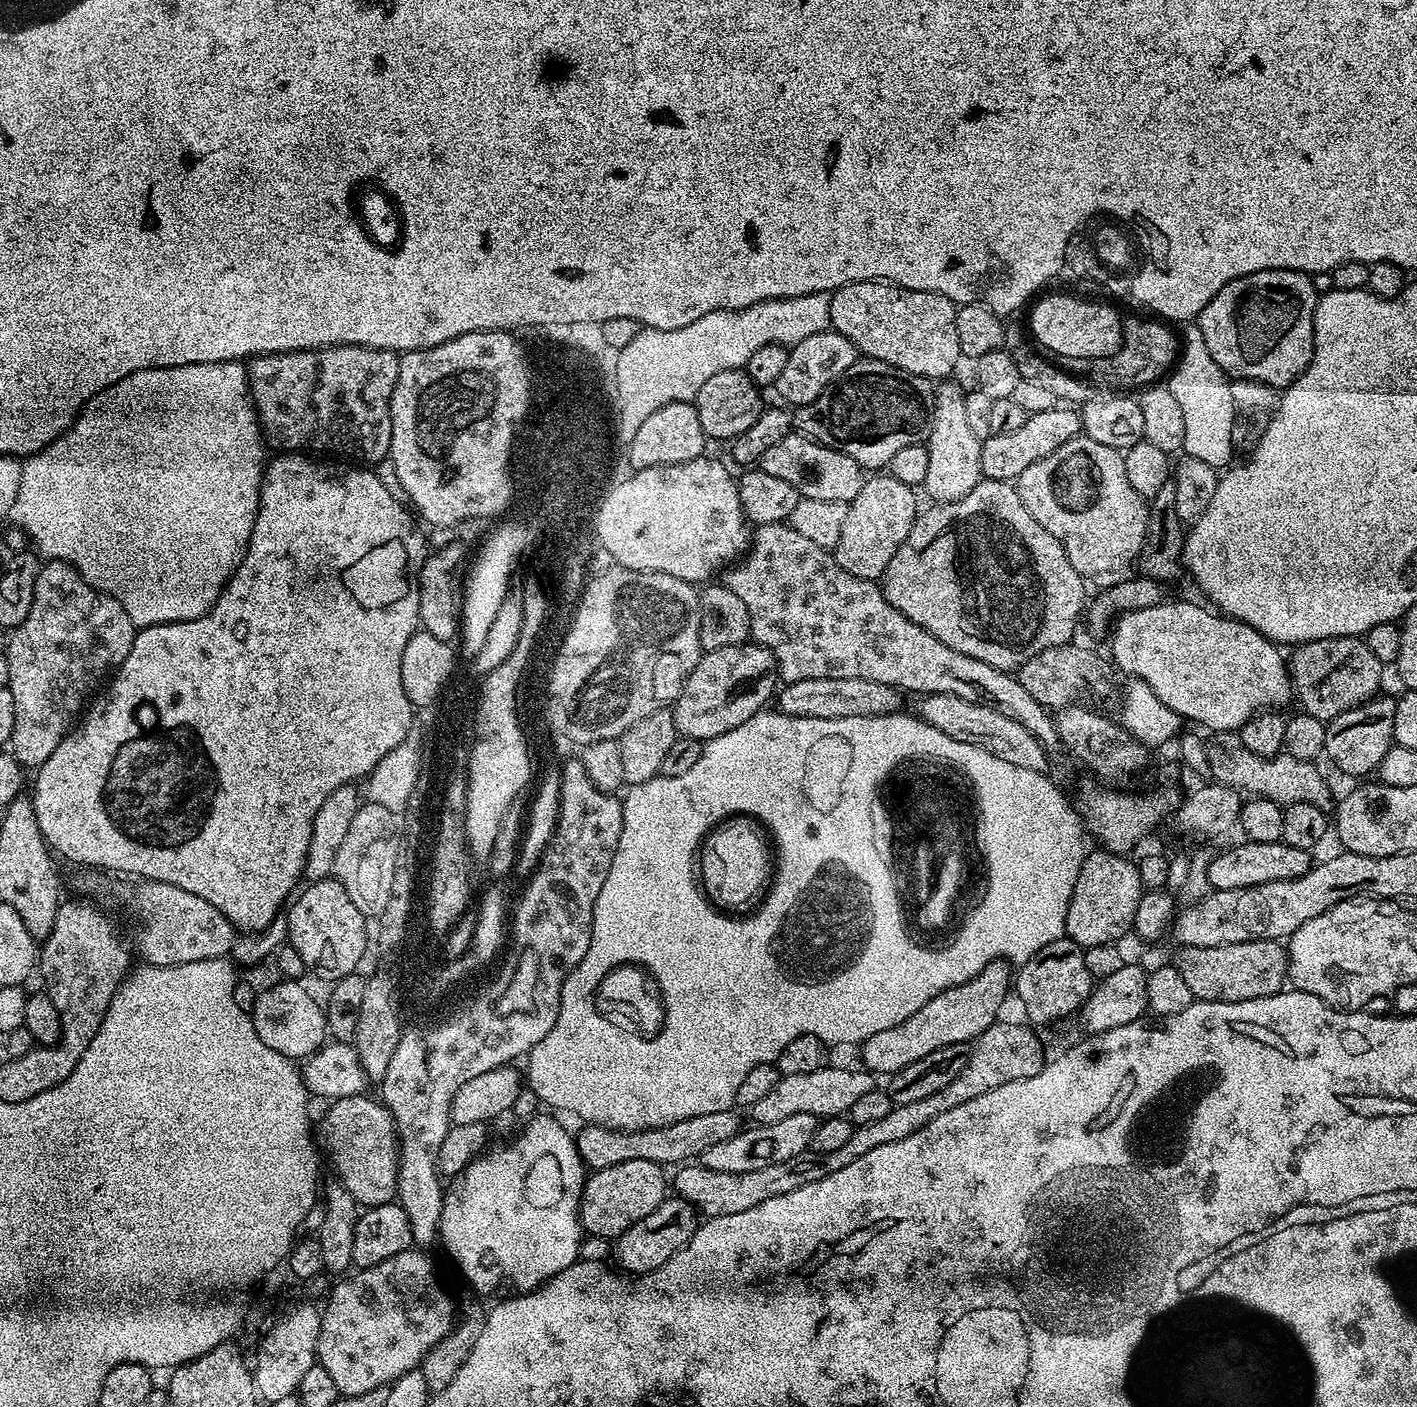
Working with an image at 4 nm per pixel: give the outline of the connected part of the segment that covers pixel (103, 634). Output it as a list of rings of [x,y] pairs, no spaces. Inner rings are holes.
[[[64,560],[41,563],[34,582],[30,614],[26,614],[17,628],[11,629],[6,653],[10,662],[8,688],[14,695],[14,730],[8,744],[21,765],[34,770],[44,764],[77,723],[80,708],[87,705],[106,678],[102,672],[101,676],[92,676],[92,680],[84,684],[84,692],[80,692],[80,676],[76,676],[76,670],[86,672],[106,664],[115,669],[126,654],[130,654],[137,631],[122,605],[86,583],[71,564]],[[70,638],[76,642],[72,646],[80,646],[80,664],[66,660],[64,652],[66,646],[70,646]]]

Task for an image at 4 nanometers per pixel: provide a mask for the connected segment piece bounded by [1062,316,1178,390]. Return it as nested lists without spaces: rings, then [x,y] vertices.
[[[1132,316],[1128,320],[1127,317],[1123,321],[1124,341],[1121,342],[1120,349],[1114,355],[1093,360],[1090,358],[1063,358],[1063,367],[1067,368],[1073,376],[1081,377],[1093,385],[1109,384],[1112,387],[1109,389],[1112,390],[1140,390],[1145,386],[1157,383],[1178,359],[1178,336],[1177,333],[1175,336],[1168,329],[1171,327],[1167,323],[1156,320],[1143,320],[1140,316]]]

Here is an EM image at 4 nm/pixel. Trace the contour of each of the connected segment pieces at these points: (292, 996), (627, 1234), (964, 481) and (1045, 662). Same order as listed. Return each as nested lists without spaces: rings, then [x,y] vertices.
[[[285,979],[280,983],[282,984],[276,984],[273,988],[266,989],[265,992],[263,989],[257,995],[250,1015],[254,1022],[254,1030],[258,1030],[258,1038],[262,1038],[262,1042],[266,1042],[266,1046],[270,1046],[270,1050],[278,1050],[278,1054],[288,1057],[293,1062],[298,1062],[325,1045],[328,1036],[328,1023],[324,1017],[321,1001],[316,1001],[303,988],[303,983],[291,979]]]
[[[683,1198],[675,1199],[664,1199],[650,1215],[634,1222],[634,1226],[630,1226],[620,1236],[615,1237],[616,1260],[625,1273],[644,1276],[647,1272],[658,1270],[679,1248],[690,1242],[698,1227],[697,1209]]]
[[[944,382],[935,389],[932,404],[932,429],[928,431],[927,445],[930,454],[926,482],[923,491],[928,491],[933,501],[960,500],[982,479],[980,475],[981,440],[970,430],[966,419],[965,389]]]
[[[1069,642],[1062,646],[1050,646],[1025,664],[1015,669],[1016,679],[1022,682],[1029,694],[1034,694],[1038,702],[1049,710],[1059,710],[1075,705],[1080,699],[1083,688],[1104,688],[1108,684],[1108,672],[1104,669],[1104,660],[1092,648],[1083,648],[1077,642]]]

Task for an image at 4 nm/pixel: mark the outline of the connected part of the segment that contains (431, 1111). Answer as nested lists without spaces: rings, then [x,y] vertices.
[[[572,758],[572,761],[563,765],[560,816],[557,818],[556,831],[540,864],[527,877],[528,885],[525,886],[520,901],[515,901],[510,912],[510,947],[506,952],[508,961],[504,964],[504,976],[508,981],[497,990],[492,1004],[486,1005],[485,1008],[482,997],[472,996],[469,1000],[462,1001],[453,1012],[446,1013],[441,1020],[436,1020],[433,1024],[420,1024],[417,1028],[405,1027],[400,1033],[394,1058],[390,1058],[390,1066],[379,1085],[379,1095],[396,1123],[396,1186],[399,1203],[403,1204],[410,1218],[413,1245],[435,1245],[438,1240],[445,1189],[442,1184],[440,1188],[442,1176],[435,1170],[435,1158],[452,1124],[450,1106],[454,1094],[458,1094],[459,1088],[466,1086],[470,1078],[478,1078],[478,1074],[486,1074],[486,1070],[511,1065],[519,1056],[520,1059],[527,1057],[532,1048],[538,1046],[538,1042],[542,1042],[546,1034],[550,1034],[558,1018],[560,991],[564,980],[572,974],[578,962],[582,962],[590,946],[592,907],[595,906],[598,894],[602,890],[602,882],[606,882],[606,874],[610,870],[610,862],[614,858],[618,838],[622,834],[624,805],[619,799],[615,800],[616,798],[615,795],[596,788],[594,782],[590,782],[590,774],[586,774],[586,766],[579,758]]]

